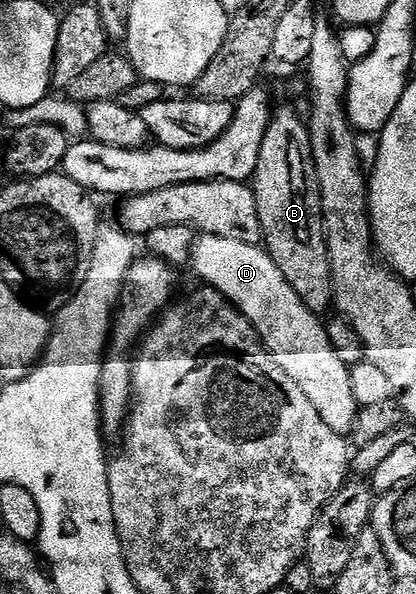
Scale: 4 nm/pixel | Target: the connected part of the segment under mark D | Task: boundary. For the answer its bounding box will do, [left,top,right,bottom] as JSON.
[191,234,358,433]

